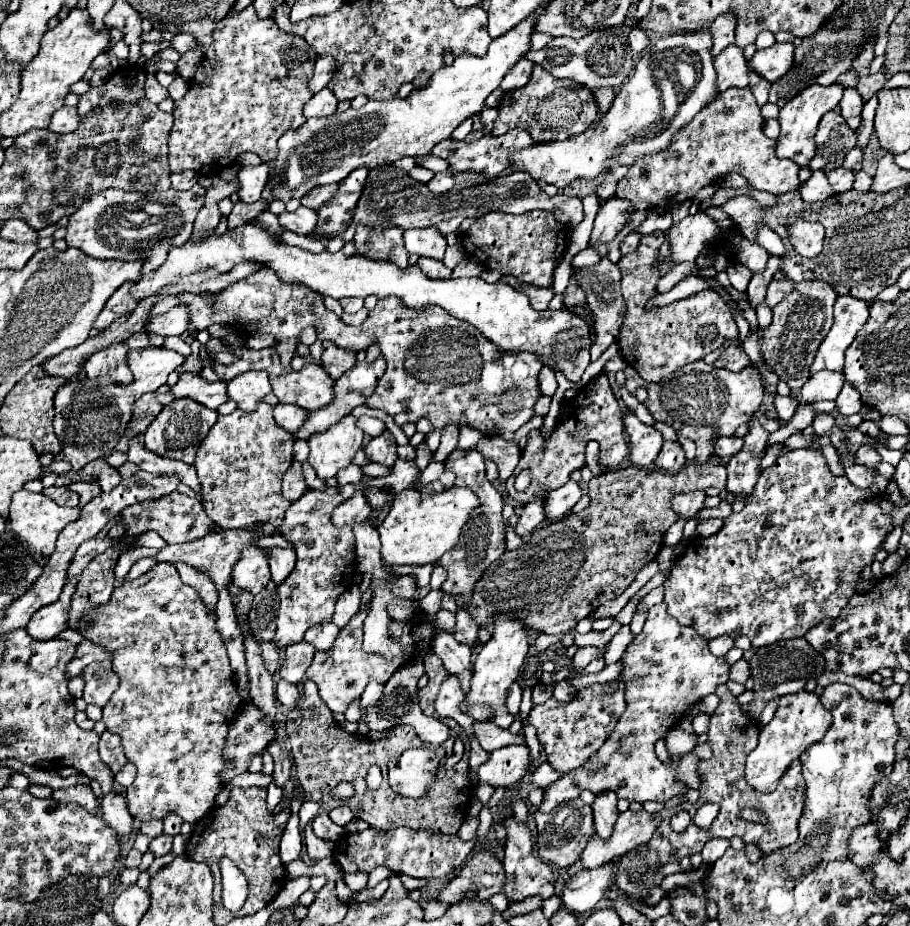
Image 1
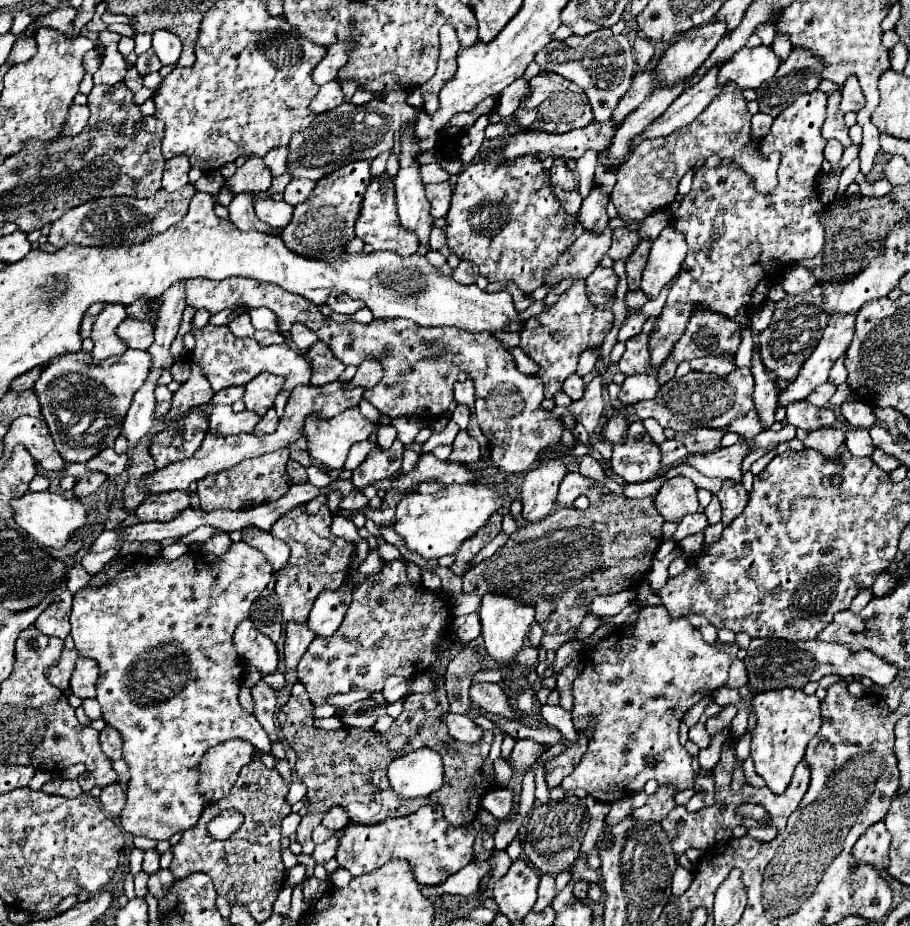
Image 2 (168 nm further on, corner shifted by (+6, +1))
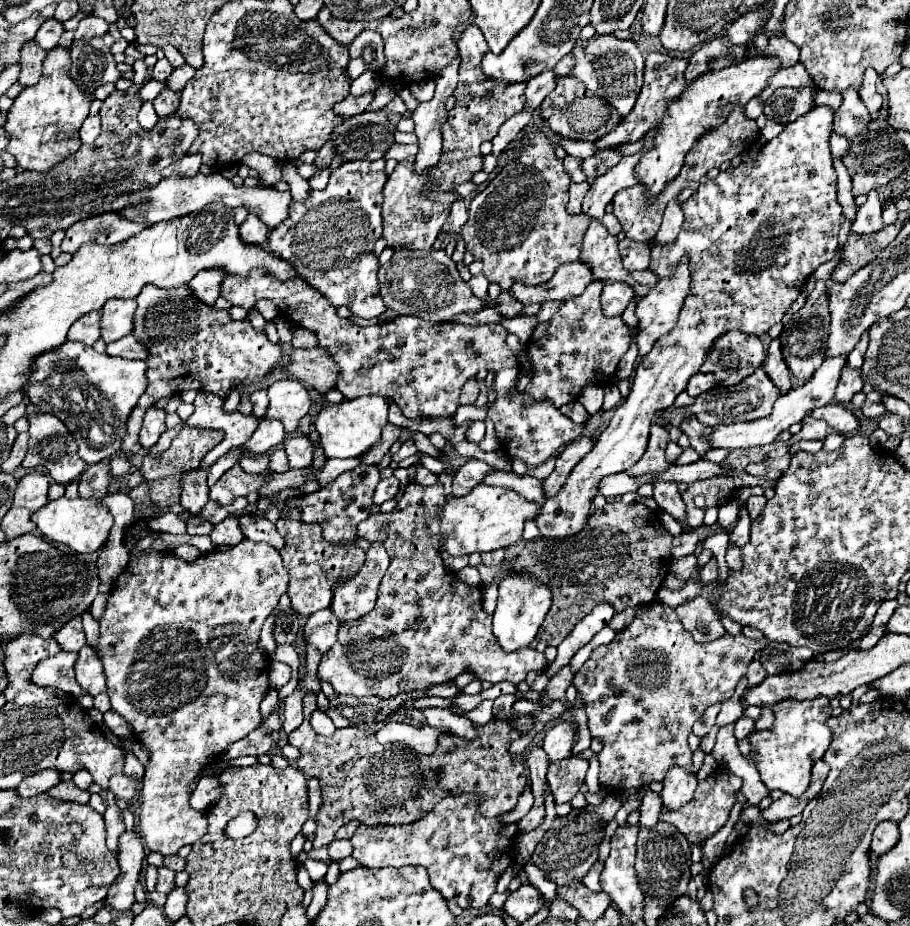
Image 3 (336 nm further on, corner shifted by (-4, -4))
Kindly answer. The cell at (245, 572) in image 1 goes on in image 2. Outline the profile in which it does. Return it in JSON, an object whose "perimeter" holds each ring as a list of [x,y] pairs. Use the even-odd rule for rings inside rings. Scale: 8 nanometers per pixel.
{"perimeter":[[[244,541],[232,543],[230,549],[224,553],[224,557],[216,563],[204,563],[204,559],[200,559],[200,555],[196,555],[192,559],[192,553],[186,553],[182,557],[178,557],[176,561],[164,559],[164,557],[150,557],[150,559],[138,559],[136,563],[128,565],[128,569],[122,569],[112,581],[106,583],[106,587],[98,587],[98,589],[82,589],[76,597],[74,597],[74,607],[72,607],[72,615],[70,615],[70,623],[72,623],[72,639],[76,643],[76,649],[80,651],[80,655],[84,657],[92,657],[98,667],[100,667],[100,675],[98,675],[98,685],[96,685],[96,699],[102,707],[102,719],[106,721],[106,725],[116,727],[124,739],[124,759],[130,765],[130,781],[128,781],[128,791],[126,791],[126,807],[120,813],[120,825],[124,827],[124,831],[132,833],[132,835],[142,835],[148,839],[170,839],[174,833],[184,833],[186,829],[192,829],[204,809],[204,799],[200,799],[200,795],[196,793],[196,763],[200,761],[200,757],[214,745],[224,743],[228,739],[234,737],[242,737],[244,741],[252,743],[260,753],[270,753],[270,739],[266,735],[266,731],[262,729],[262,725],[256,721],[254,715],[246,713],[238,701],[238,693],[242,687],[242,675],[244,675],[244,665],[240,661],[240,655],[234,647],[232,635],[238,627],[240,621],[244,621],[246,617],[250,617],[250,607],[252,603],[258,599],[258,595],[266,589],[266,585],[270,583],[274,575],[272,563],[260,555],[258,549],[246,545]]]}

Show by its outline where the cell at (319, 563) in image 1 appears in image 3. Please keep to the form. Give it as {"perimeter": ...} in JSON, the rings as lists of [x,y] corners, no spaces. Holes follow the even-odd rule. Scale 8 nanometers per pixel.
{"perimeter":[[[280,518],[276,522],[276,528],[286,542],[284,548],[280,550],[280,556],[284,560],[286,570],[290,572],[288,596],[292,600],[292,608],[300,616],[310,616],[318,610],[328,608],[334,584],[342,584],[342,580],[348,580],[350,576],[354,576],[354,572],[358,572],[358,568],[364,564],[364,550],[354,544],[348,546],[330,544],[322,536],[322,528],[318,528],[318,524]]]}

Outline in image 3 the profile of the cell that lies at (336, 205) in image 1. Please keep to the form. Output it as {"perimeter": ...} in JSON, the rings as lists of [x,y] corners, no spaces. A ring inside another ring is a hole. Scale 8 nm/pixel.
{"perimeter":[[[384,158],[370,162],[370,160],[356,160],[346,162],[338,166],[330,174],[330,182],[324,190],[312,190],[310,196],[304,202],[292,202],[290,204],[290,218],[282,222],[278,228],[270,232],[268,248],[280,256],[292,262],[298,270],[298,274],[318,292],[322,292],[330,304],[346,306],[350,312],[358,318],[376,318],[380,316],[386,306],[378,292],[378,258],[372,254],[374,242],[382,234],[382,186],[386,184],[384,174]]]}

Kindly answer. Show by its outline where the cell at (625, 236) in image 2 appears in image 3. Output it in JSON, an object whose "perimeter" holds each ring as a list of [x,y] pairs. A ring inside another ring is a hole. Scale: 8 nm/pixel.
{"perimeter":[[[630,238],[620,240],[620,256],[628,272],[646,270],[650,266],[650,246],[646,242],[636,242]]]}

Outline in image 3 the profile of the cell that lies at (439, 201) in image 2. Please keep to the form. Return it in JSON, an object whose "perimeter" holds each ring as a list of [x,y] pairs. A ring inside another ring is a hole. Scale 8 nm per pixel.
{"perimeter":[[[458,196],[458,200],[454,200],[454,206],[450,206],[450,216],[446,218],[444,224],[444,232],[460,232],[460,228],[466,224],[468,220],[468,210],[466,210],[466,202],[464,198]]]}

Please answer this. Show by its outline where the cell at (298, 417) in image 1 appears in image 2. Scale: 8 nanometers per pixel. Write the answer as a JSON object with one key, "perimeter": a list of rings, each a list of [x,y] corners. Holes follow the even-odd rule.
{"perimeter":[[[272,409],[272,411],[268,411],[260,421],[258,421],[258,425],[254,427],[254,435],[268,435],[268,433],[272,433],[274,429],[276,429],[276,423],[278,423],[278,415],[276,415],[276,411]]]}

